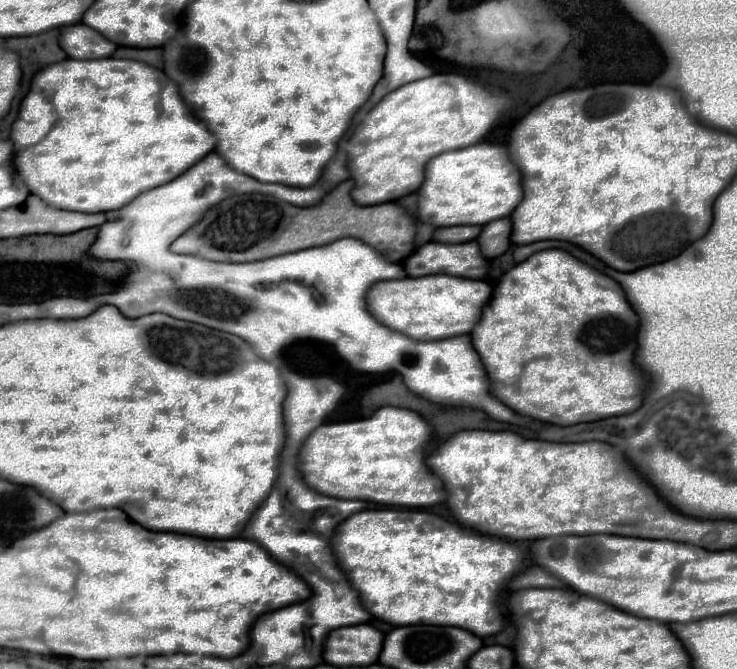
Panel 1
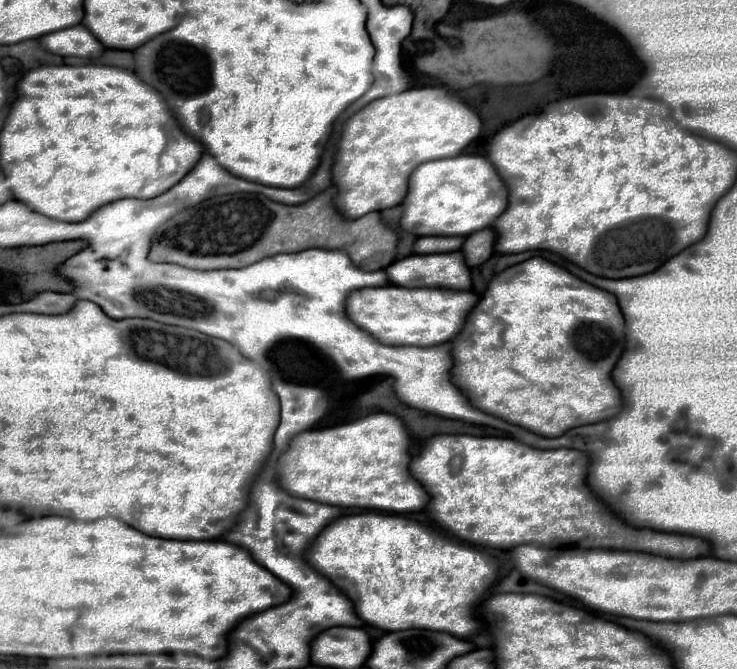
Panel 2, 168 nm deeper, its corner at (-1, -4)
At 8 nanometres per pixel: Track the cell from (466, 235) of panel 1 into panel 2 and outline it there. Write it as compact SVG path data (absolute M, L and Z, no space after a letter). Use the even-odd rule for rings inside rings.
M432 236L418 238L412 246L412 254L436 254L436 252L452 252L460 250L464 238L448 238L448 236Z

